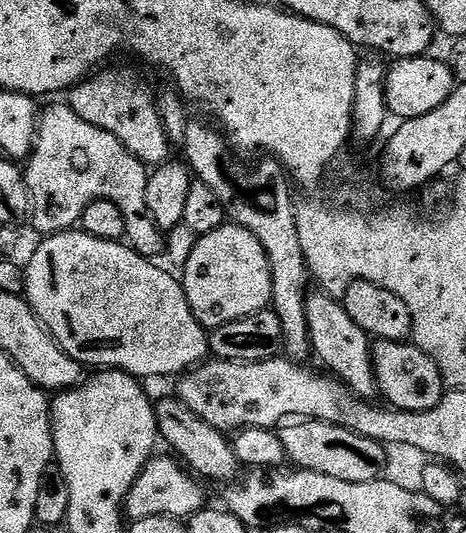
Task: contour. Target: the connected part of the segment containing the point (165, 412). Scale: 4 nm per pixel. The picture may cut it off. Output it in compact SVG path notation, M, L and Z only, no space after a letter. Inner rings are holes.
M170 395L160 402L156 402L157 410L157 432L160 440L170 445L172 452L198 478L209 481L221 481L220 483L229 483L238 476L239 462L237 453L233 450L230 438L222 430L211 427L199 415L195 415L186 405L176 396Z

